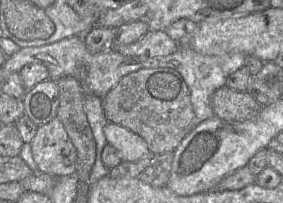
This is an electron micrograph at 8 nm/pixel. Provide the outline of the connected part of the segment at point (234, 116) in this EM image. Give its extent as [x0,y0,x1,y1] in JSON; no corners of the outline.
[211,85,263,121]

